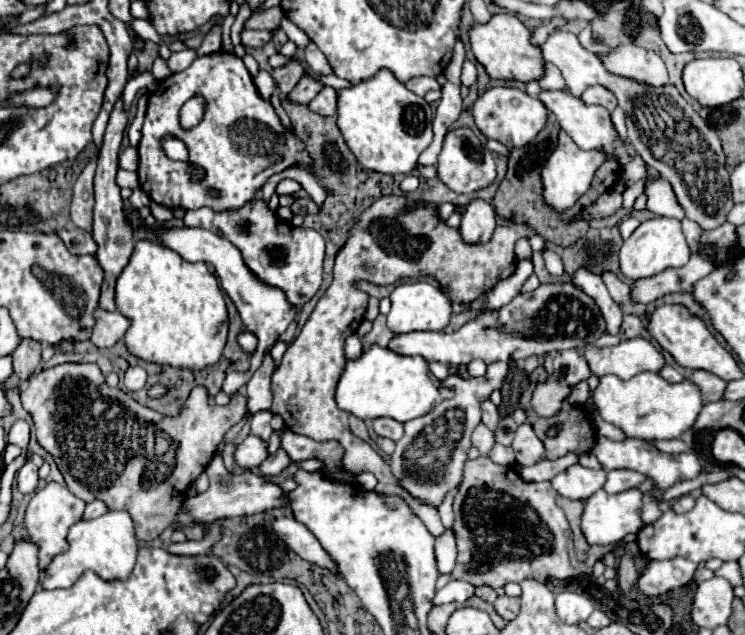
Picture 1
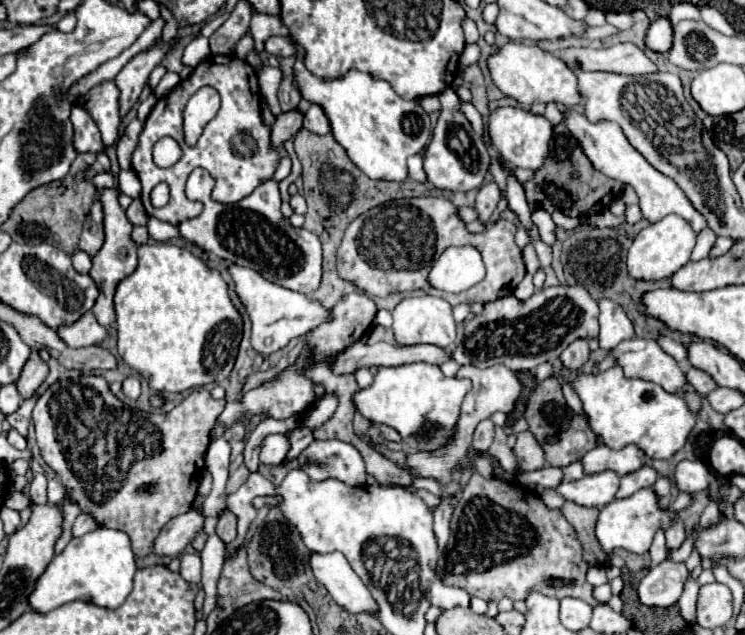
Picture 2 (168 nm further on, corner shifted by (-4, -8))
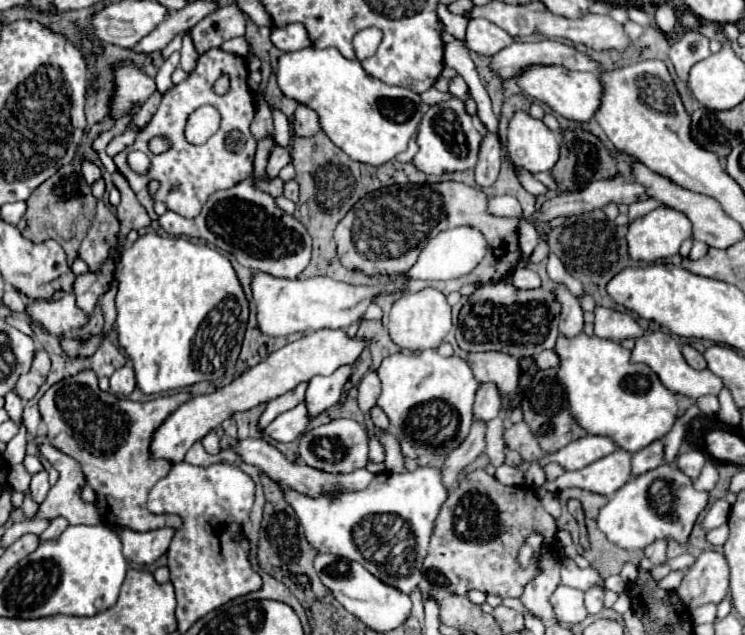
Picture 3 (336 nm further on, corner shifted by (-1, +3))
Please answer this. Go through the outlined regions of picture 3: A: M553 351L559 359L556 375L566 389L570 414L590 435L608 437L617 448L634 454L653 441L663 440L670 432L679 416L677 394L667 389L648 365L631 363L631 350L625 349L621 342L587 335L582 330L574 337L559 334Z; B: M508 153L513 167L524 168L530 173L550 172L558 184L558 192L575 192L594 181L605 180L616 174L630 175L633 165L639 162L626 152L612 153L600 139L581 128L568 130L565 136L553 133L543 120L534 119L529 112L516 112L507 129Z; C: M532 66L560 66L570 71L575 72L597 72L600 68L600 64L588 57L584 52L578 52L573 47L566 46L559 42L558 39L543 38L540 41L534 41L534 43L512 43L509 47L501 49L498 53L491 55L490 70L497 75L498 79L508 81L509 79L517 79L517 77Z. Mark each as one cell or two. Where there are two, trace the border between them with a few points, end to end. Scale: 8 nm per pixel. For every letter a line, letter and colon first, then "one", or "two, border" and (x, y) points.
A: one
B: two, border (562, 137), (559, 143), (557, 160), (550, 172)
C: one

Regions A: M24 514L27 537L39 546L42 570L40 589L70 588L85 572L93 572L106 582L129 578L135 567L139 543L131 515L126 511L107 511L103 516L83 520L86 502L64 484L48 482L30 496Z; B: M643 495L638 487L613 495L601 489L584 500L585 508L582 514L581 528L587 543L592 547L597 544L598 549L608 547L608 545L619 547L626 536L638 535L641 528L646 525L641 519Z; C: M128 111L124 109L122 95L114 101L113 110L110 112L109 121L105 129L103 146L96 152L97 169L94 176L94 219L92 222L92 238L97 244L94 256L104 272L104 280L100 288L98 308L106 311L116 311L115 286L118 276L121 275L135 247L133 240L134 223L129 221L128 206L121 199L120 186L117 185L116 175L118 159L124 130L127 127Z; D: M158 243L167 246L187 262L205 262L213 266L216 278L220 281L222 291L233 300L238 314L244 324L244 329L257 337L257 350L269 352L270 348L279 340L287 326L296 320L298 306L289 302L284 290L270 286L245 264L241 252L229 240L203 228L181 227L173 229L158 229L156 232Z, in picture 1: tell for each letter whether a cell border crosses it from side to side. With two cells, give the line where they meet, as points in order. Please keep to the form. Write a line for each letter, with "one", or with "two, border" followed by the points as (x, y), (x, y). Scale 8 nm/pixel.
A: two, border (82, 519), (67, 531), (65, 538), (68, 546), (64, 551), (57, 553), (43, 571)
B: one
C: one
D: one

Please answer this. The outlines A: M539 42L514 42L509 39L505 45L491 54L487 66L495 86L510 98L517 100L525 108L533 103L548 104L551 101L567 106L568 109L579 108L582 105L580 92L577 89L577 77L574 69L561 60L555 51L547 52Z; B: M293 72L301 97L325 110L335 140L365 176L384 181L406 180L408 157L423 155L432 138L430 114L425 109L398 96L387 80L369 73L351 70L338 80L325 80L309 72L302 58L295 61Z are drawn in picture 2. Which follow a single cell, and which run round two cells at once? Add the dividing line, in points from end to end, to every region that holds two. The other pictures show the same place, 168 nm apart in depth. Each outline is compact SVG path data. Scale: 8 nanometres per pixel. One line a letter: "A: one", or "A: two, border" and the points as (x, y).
A: one
B: one

